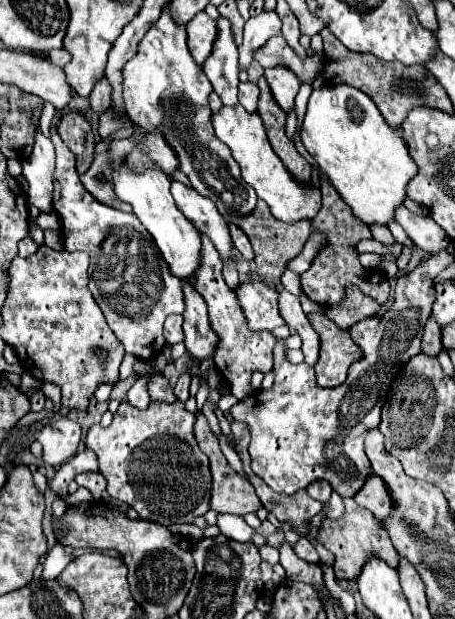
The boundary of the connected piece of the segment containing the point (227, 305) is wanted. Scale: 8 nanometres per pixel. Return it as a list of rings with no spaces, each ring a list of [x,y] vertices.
[[[201,235],[201,239],[203,239],[203,271],[199,271],[199,279],[195,279],[195,289],[203,295],[209,309],[211,327],[217,331],[221,339],[215,351],[215,367],[219,369],[223,379],[231,385],[231,395],[235,395],[237,399],[245,399],[253,393],[249,383],[253,371],[265,373],[273,367],[273,347],[277,339],[271,333],[249,329],[237,293],[229,289],[227,283],[223,281],[223,273],[221,273],[223,263],[219,259],[219,253],[215,251],[215,247],[211,247],[211,241],[207,241],[205,235]]]

